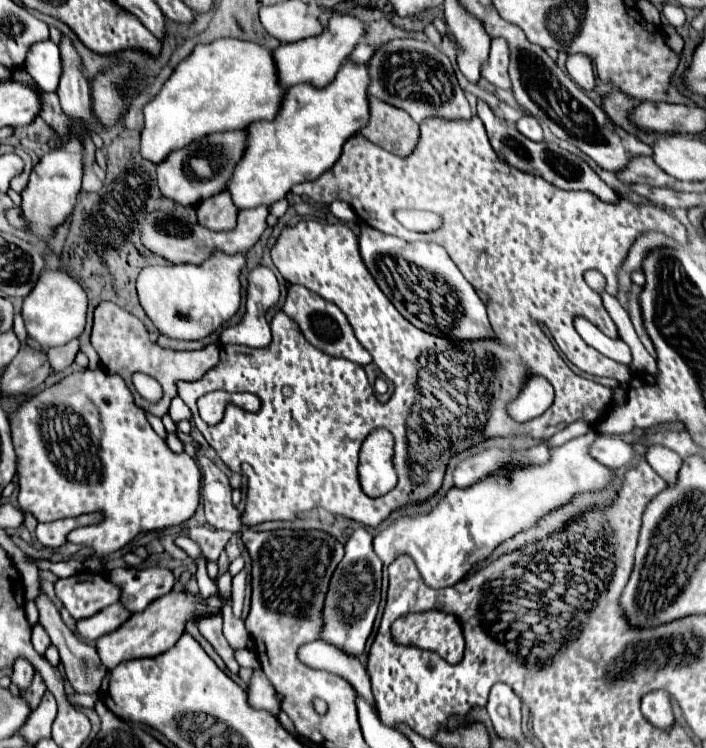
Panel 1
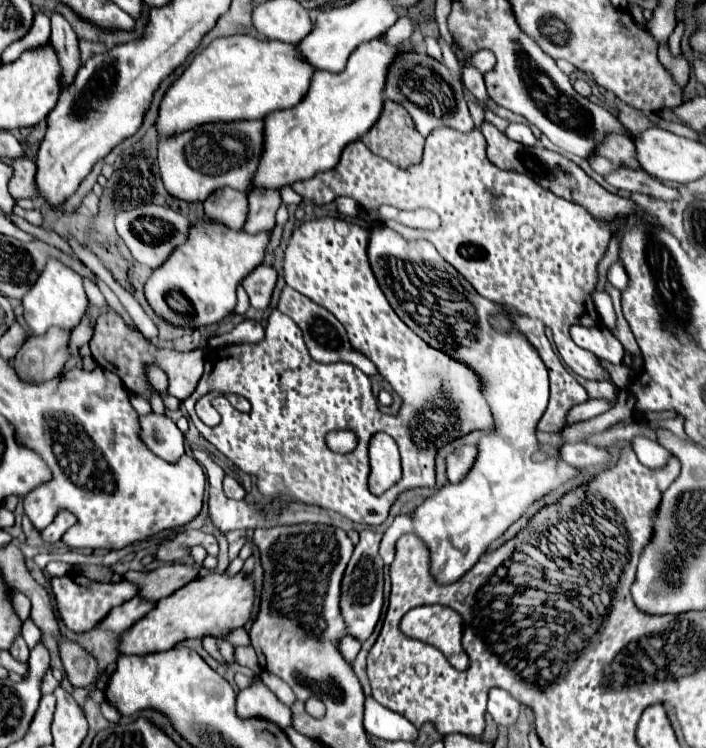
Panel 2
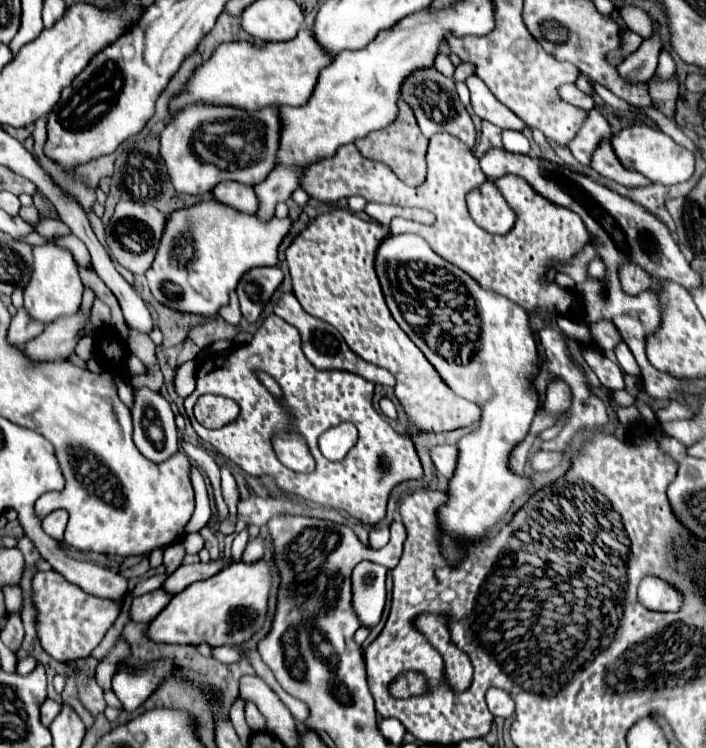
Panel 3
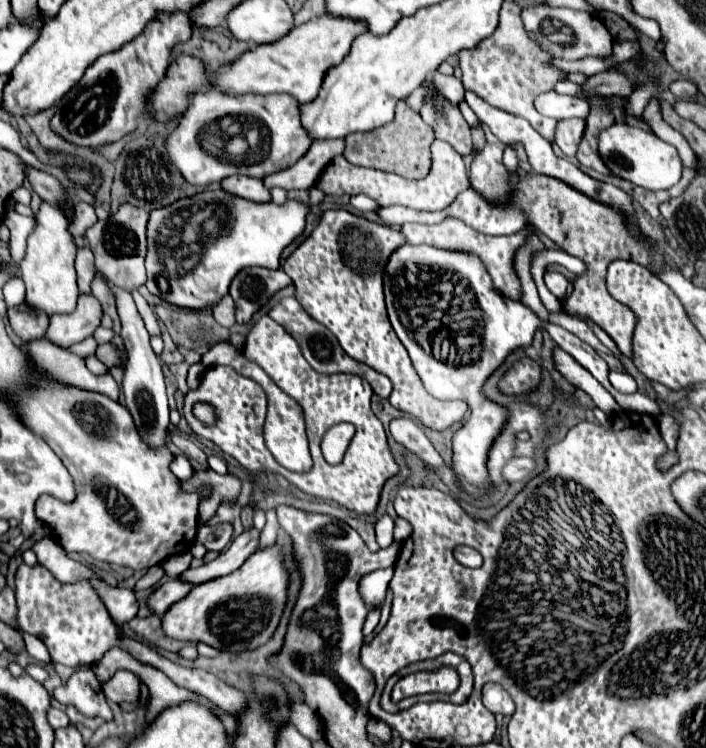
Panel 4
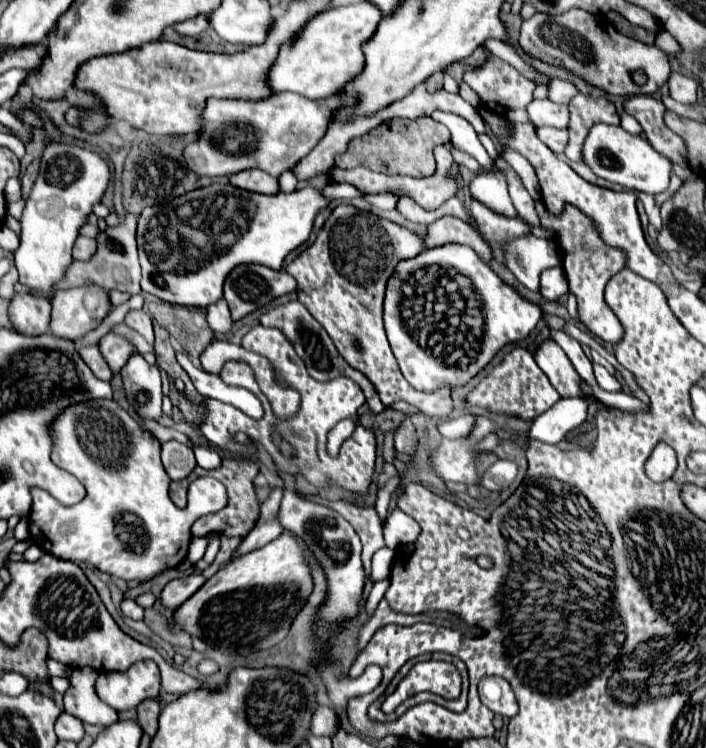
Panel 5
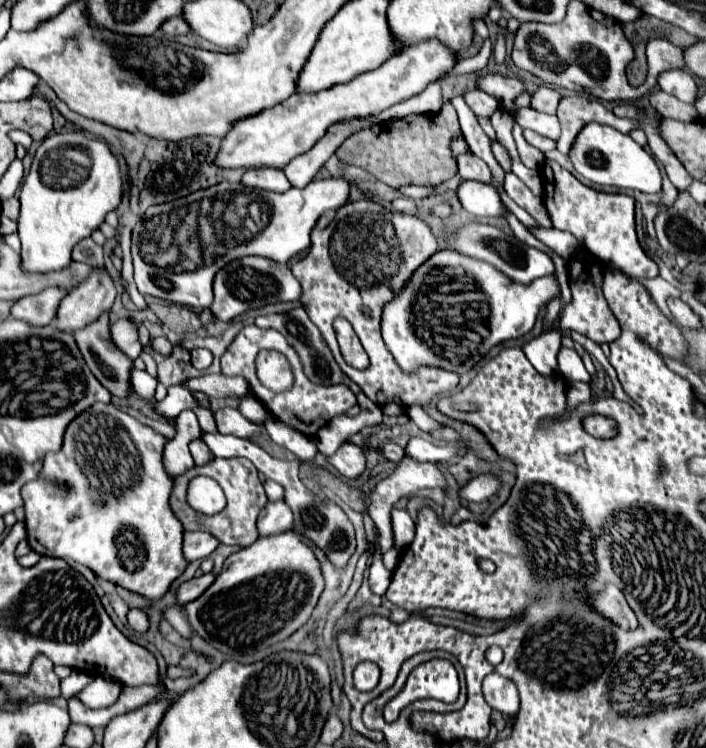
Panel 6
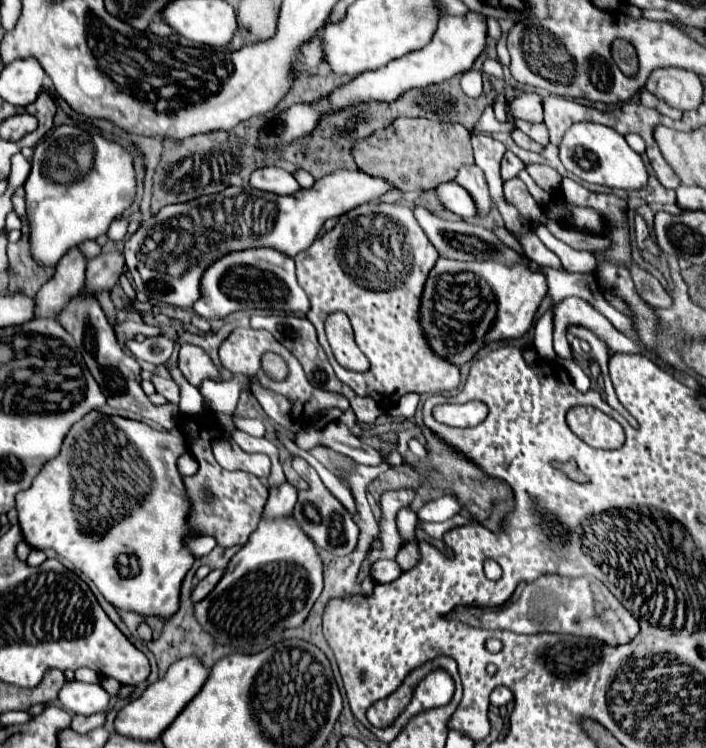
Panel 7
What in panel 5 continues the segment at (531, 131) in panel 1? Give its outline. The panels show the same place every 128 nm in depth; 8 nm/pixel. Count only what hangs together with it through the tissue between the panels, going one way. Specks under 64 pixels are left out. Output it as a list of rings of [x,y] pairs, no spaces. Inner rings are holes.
[[[500,168],[478,174],[470,182],[470,194],[498,214],[516,216],[516,208],[512,206],[512,200],[508,196],[506,174]]]

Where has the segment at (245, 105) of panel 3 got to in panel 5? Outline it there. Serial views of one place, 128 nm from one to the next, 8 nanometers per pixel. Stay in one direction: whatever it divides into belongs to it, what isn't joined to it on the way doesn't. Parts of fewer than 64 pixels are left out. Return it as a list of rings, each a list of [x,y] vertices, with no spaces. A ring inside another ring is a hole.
[[[370,2],[328,8],[312,16],[304,30],[300,30],[290,42],[282,44],[276,62],[268,70],[268,86],[272,86],[274,92],[288,90],[310,100],[320,100],[340,92],[342,86],[364,68],[360,44],[374,34],[380,18],[380,10]]]

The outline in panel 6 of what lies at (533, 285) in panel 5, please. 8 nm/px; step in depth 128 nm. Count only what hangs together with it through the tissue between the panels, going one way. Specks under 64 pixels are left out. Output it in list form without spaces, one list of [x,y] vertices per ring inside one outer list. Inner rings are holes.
[[[468,224],[462,230],[456,230],[454,234],[448,234],[448,238],[450,238],[450,248],[454,248],[454,250],[466,254],[466,256],[472,256],[472,258],[486,260],[486,262],[494,264],[510,280],[516,280],[520,284],[530,284],[532,280],[536,280],[540,276],[555,272],[552,258],[546,252],[540,252],[538,248],[528,248],[528,244],[520,244],[520,240],[516,240],[516,236],[508,236],[494,226]]]

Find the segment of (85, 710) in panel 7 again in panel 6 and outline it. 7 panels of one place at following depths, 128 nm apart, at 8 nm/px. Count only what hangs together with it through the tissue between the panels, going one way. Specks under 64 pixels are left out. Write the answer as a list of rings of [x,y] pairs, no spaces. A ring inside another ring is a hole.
[[[98,676],[92,684],[88,684],[78,694],[78,698],[90,708],[104,708],[104,706],[114,704],[122,690],[124,690],[124,686],[116,680],[112,680],[112,676]]]

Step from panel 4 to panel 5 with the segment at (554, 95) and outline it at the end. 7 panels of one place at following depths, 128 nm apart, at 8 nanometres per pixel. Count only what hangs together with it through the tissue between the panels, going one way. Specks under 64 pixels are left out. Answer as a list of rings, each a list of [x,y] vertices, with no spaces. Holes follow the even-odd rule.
[[[548,98],[542,100],[532,100],[532,104],[528,104],[528,114],[532,124],[540,126],[556,126],[556,128],[564,128],[568,126],[568,104],[556,104]]]

